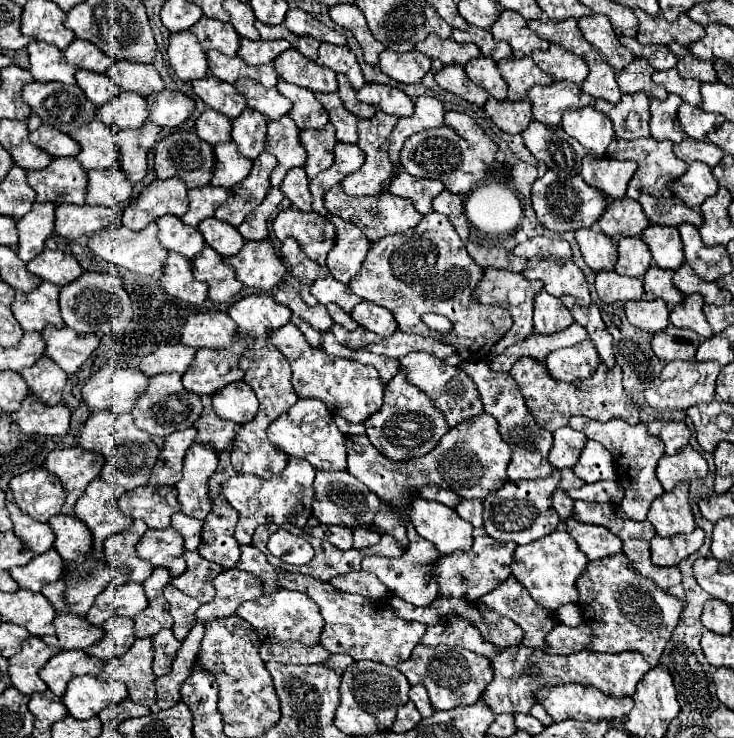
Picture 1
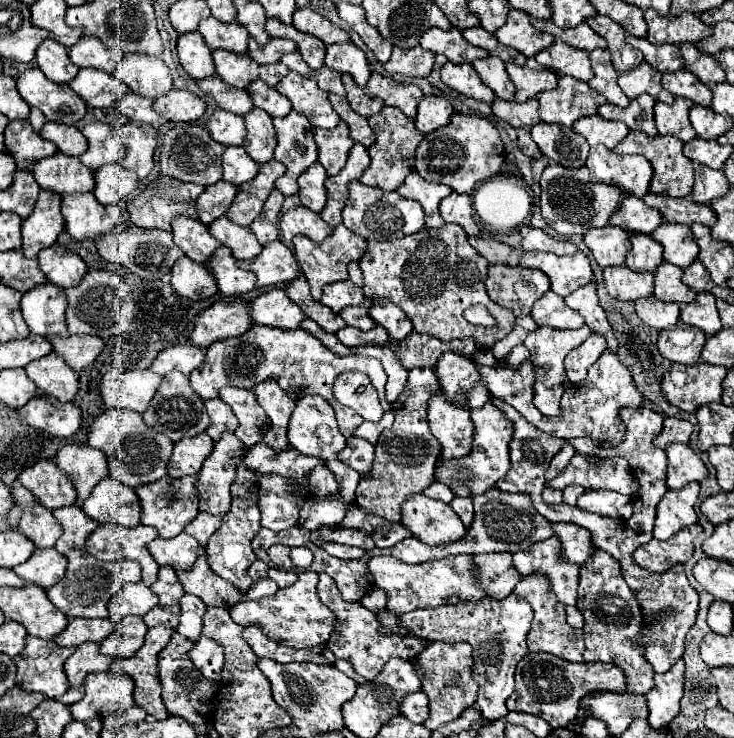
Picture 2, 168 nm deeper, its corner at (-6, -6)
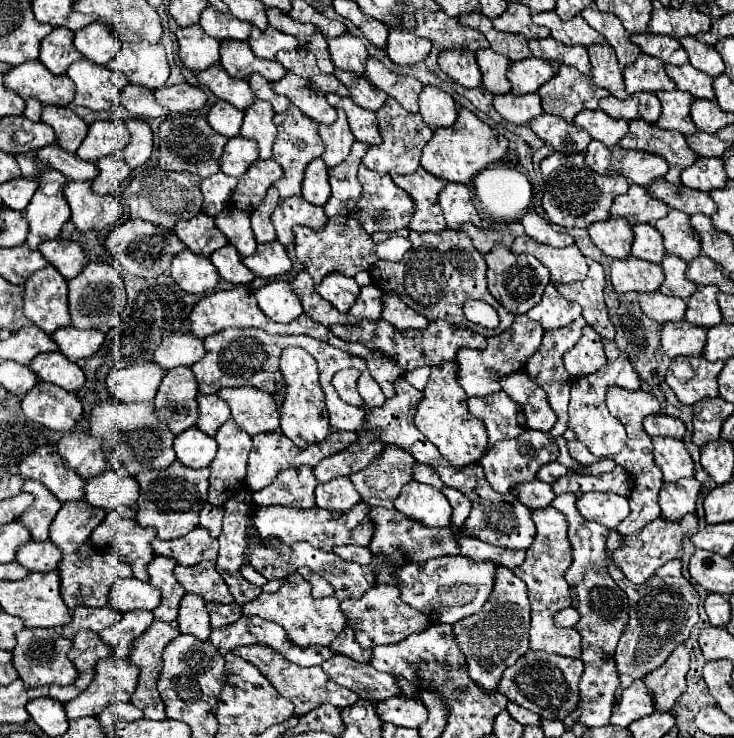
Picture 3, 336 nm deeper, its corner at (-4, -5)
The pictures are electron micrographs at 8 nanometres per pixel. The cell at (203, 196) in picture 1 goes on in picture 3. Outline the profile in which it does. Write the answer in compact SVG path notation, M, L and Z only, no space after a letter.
M218 172L218 174L202 180L202 184L200 184L200 190L204 196L202 212L208 216L216 216L224 206L228 206L236 184L238 184L238 178L232 178L224 172Z

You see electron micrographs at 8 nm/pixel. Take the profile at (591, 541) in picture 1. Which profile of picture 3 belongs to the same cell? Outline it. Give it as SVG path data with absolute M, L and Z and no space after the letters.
M548 508L532 510L532 520L536 524L536 538L532 546L526 550L526 560L514 570L518 578L522 578L528 586L528 598L532 604L532 622L530 622L530 650L544 650L558 656L580 658L580 634L574 628L560 628L554 624L554 614L568 606L570 590L564 582L564 574L572 564L572 548L568 546L568 522L564 516Z

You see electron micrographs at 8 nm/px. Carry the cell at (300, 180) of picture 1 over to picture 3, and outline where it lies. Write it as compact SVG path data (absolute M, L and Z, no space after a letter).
M316 158L308 164L306 176L302 182L302 196L306 202L314 206L324 206L330 198L330 184L328 184L328 168L322 158Z

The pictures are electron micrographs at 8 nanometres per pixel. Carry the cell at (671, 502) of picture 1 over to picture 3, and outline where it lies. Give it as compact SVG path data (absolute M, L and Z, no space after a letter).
M684 478L674 484L664 484L660 490L660 508L662 518L670 522L678 522L690 512L696 512L696 498L700 490L700 482L696 478Z

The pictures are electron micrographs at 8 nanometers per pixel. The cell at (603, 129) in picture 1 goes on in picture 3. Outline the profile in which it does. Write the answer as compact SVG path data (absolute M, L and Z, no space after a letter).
M580 110L574 124L588 130L594 140L600 140L606 146L616 146L616 142L628 132L626 120L610 118L602 110Z

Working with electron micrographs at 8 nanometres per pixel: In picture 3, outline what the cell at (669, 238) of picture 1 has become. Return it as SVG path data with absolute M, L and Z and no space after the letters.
M670 210L664 218L656 222L656 230L664 238L664 246L668 254L676 254L682 260L690 262L700 254L700 236L692 234L690 216L680 210Z

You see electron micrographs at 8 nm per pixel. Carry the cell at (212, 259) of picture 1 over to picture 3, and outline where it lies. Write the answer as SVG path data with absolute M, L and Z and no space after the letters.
M232 244L212 252L210 260L218 268L220 276L232 284L250 284L254 280L254 274L242 266L242 258Z

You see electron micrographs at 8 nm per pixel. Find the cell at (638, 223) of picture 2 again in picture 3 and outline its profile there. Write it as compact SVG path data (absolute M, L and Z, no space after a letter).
M630 184L626 194L614 198L610 214L624 216L630 224L640 224L640 222L654 224L658 218L664 218L664 214L668 214L668 206L662 200L650 198L644 186Z

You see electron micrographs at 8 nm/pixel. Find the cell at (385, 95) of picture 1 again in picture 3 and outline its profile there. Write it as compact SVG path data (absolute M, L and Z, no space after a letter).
M368 58L366 60L366 72L364 76L368 78L368 82L372 82L376 88L384 90L386 94L390 94L392 98L396 98L406 110L410 112L418 112L418 94L422 92L422 82L416 80L414 76L406 76L406 74L396 74L390 72L380 60L376 58Z

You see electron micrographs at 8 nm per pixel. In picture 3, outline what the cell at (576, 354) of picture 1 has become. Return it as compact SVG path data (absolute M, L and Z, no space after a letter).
M584 326L582 338L564 354L564 364L566 370L574 378L582 378L586 374L592 374L606 366L606 354L602 346L602 338L590 328Z

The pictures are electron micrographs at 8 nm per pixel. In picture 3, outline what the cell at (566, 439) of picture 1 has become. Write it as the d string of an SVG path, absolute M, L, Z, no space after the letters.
M552 462L552 464L544 464L544 466L538 470L536 478L538 478L540 482L554 484L560 476L566 476L566 474L568 474L568 468L566 468L566 466L562 466L562 464L558 464L558 462Z

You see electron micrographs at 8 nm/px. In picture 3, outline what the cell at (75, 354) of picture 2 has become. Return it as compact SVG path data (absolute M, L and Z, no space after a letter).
M74 326L58 328L52 334L52 340L60 346L60 352L68 356L72 362L90 358L104 342L104 332L100 330L78 330Z

